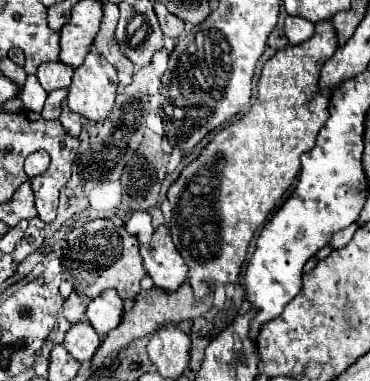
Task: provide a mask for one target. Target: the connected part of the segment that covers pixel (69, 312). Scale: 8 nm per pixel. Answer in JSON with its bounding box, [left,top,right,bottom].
[63,291,91,323]

